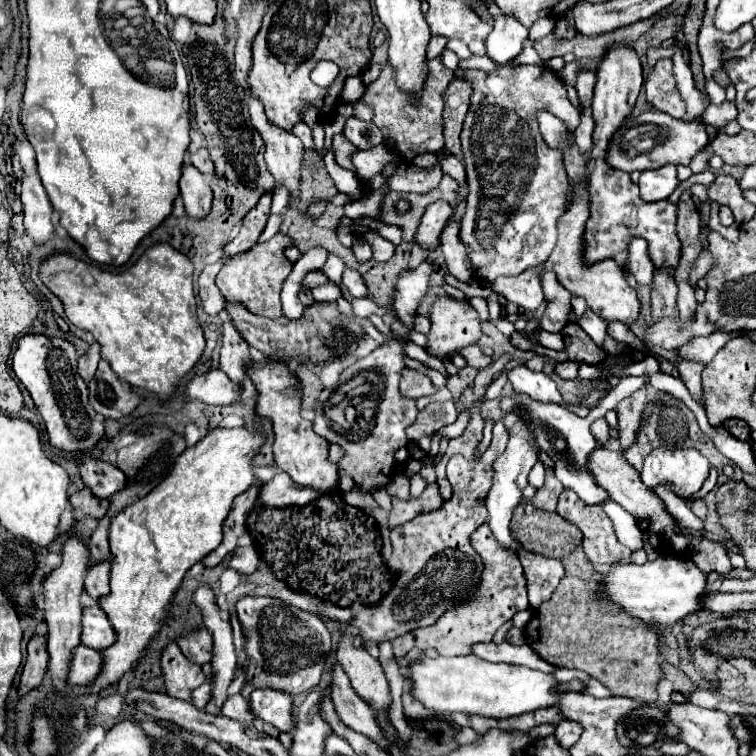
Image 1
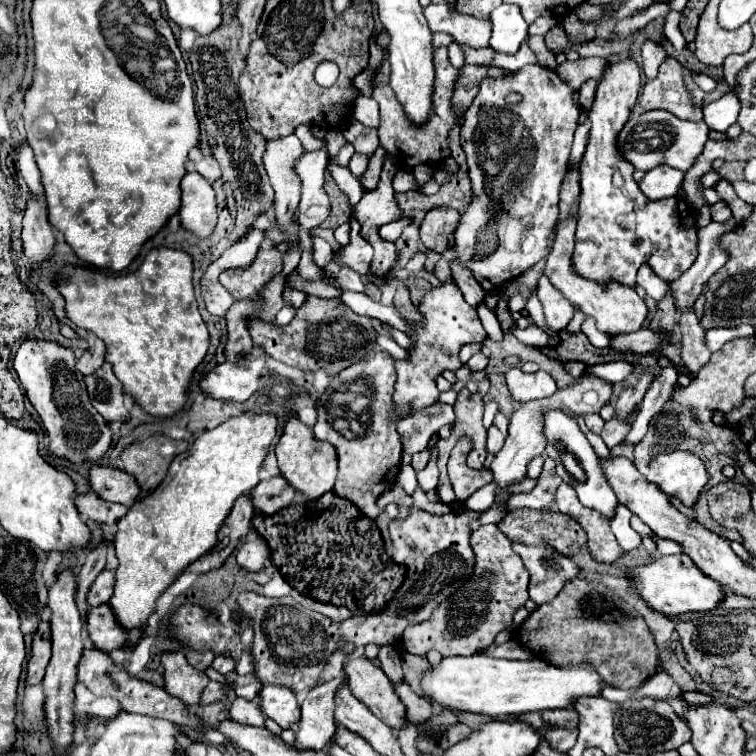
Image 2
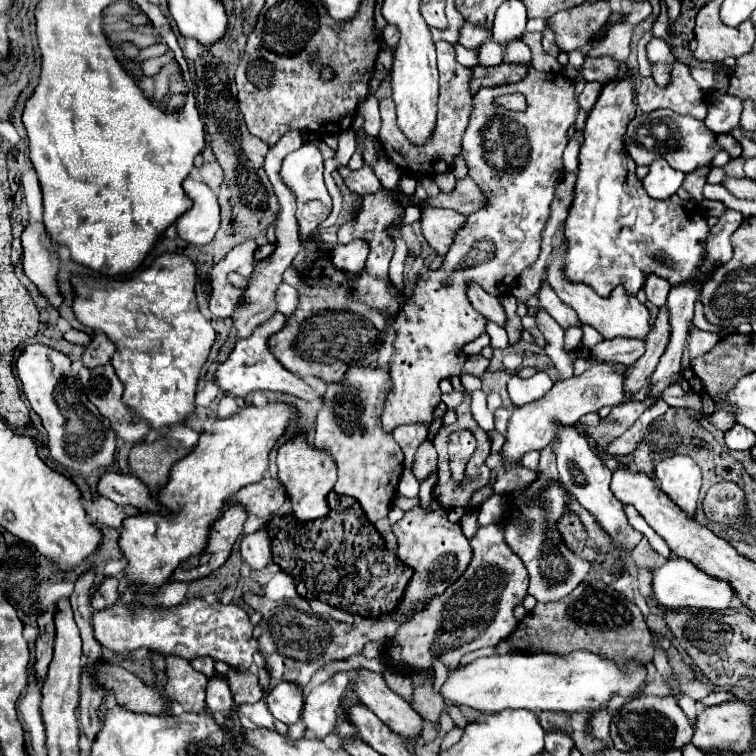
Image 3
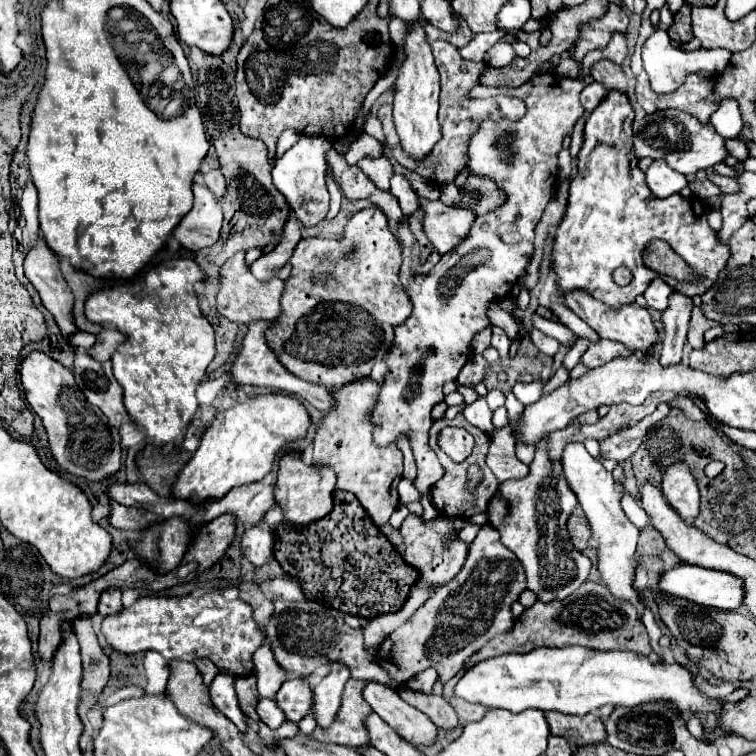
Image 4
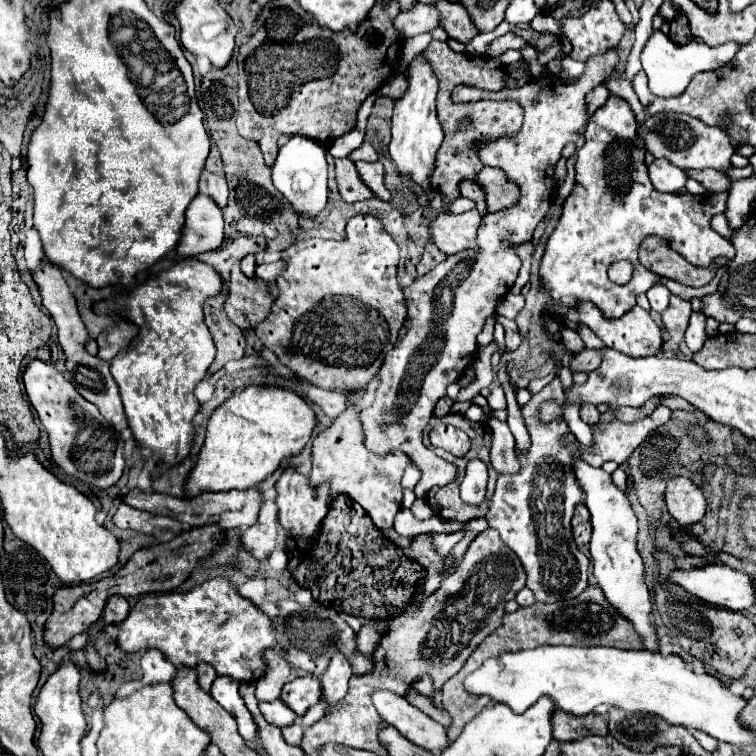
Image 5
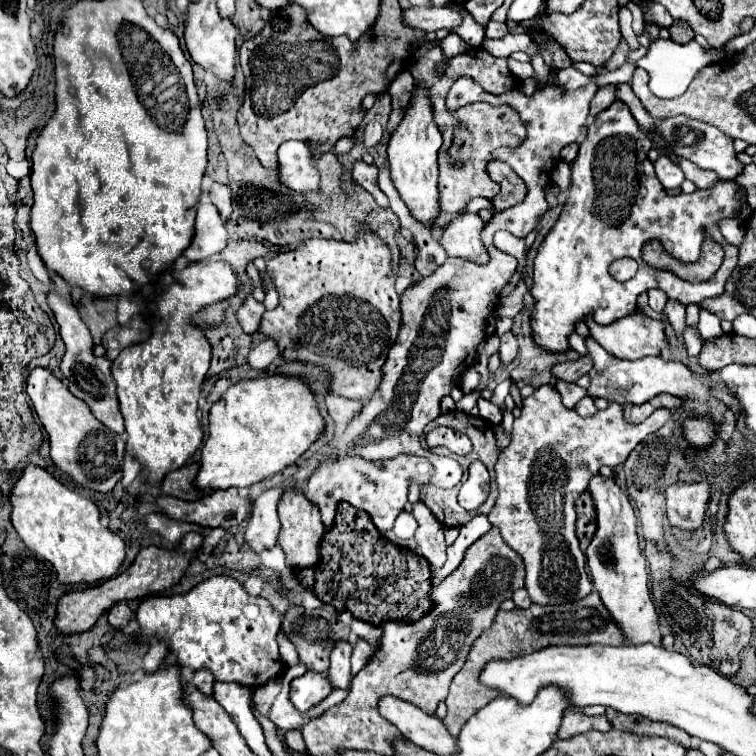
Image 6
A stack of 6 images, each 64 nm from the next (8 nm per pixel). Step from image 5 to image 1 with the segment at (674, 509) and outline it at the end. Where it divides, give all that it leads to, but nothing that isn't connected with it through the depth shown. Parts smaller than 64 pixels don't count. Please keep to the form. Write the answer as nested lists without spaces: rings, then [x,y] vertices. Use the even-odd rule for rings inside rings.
[[[654,448],[644,458],[640,478],[646,486],[658,486],[658,484],[670,482],[670,484],[674,484],[674,494],[688,500],[692,494],[696,494],[704,486],[704,482],[708,478],[708,470],[710,470],[708,460],[696,448],[674,448],[674,450]]]

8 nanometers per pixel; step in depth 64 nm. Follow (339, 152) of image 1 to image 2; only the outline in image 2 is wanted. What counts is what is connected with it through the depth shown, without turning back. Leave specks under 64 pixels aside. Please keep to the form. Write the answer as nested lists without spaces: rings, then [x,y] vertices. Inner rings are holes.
[[[328,132],[328,134],[326,134],[326,140],[328,140],[328,152],[330,152],[330,158],[338,156],[340,148],[346,144],[346,138],[342,136],[342,132]]]

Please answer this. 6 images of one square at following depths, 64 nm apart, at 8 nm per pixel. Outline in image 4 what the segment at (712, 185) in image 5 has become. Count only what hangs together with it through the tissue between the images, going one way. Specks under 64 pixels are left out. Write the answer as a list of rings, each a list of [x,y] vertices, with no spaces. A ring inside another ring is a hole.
[[[708,172],[708,178],[710,178],[710,180],[712,180],[716,186],[720,186],[720,190],[722,190],[724,194],[740,192],[740,182],[738,182],[738,178],[736,178],[736,176],[728,178],[728,176],[718,176],[718,174]]]

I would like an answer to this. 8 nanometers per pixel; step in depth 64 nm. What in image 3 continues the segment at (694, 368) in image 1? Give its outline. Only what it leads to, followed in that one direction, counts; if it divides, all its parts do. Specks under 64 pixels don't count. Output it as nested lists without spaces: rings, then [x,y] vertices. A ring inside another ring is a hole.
[[[690,326],[690,336],[686,342],[690,360],[694,360],[696,356],[704,356],[704,352],[710,352],[712,344],[718,344],[718,336],[714,332],[702,332],[696,326]]]

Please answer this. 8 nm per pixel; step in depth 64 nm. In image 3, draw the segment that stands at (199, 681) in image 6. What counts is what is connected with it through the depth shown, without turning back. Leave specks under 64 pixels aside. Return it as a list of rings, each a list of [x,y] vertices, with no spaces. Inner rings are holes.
[[[198,656],[198,658],[192,660],[190,664],[192,664],[192,668],[196,668],[196,670],[202,672],[202,674],[206,674],[208,678],[214,676],[214,660],[212,660],[210,656]]]

